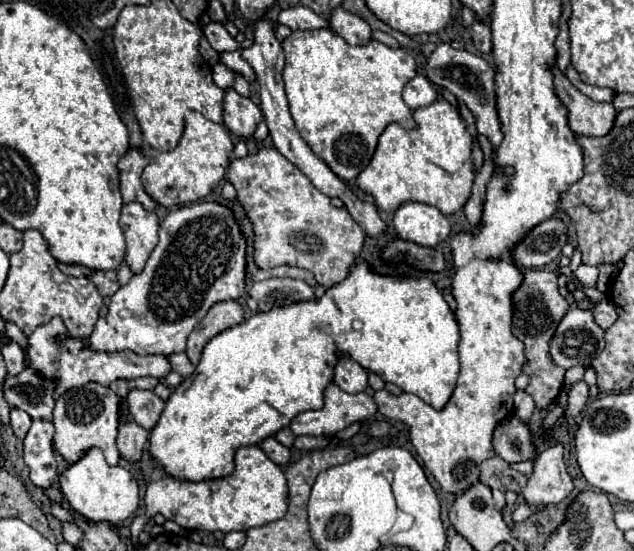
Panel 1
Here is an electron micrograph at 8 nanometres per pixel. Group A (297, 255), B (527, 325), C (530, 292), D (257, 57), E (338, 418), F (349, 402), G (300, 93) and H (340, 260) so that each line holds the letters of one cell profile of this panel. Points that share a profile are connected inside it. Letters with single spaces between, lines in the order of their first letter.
A H
B C
D
E F
G

